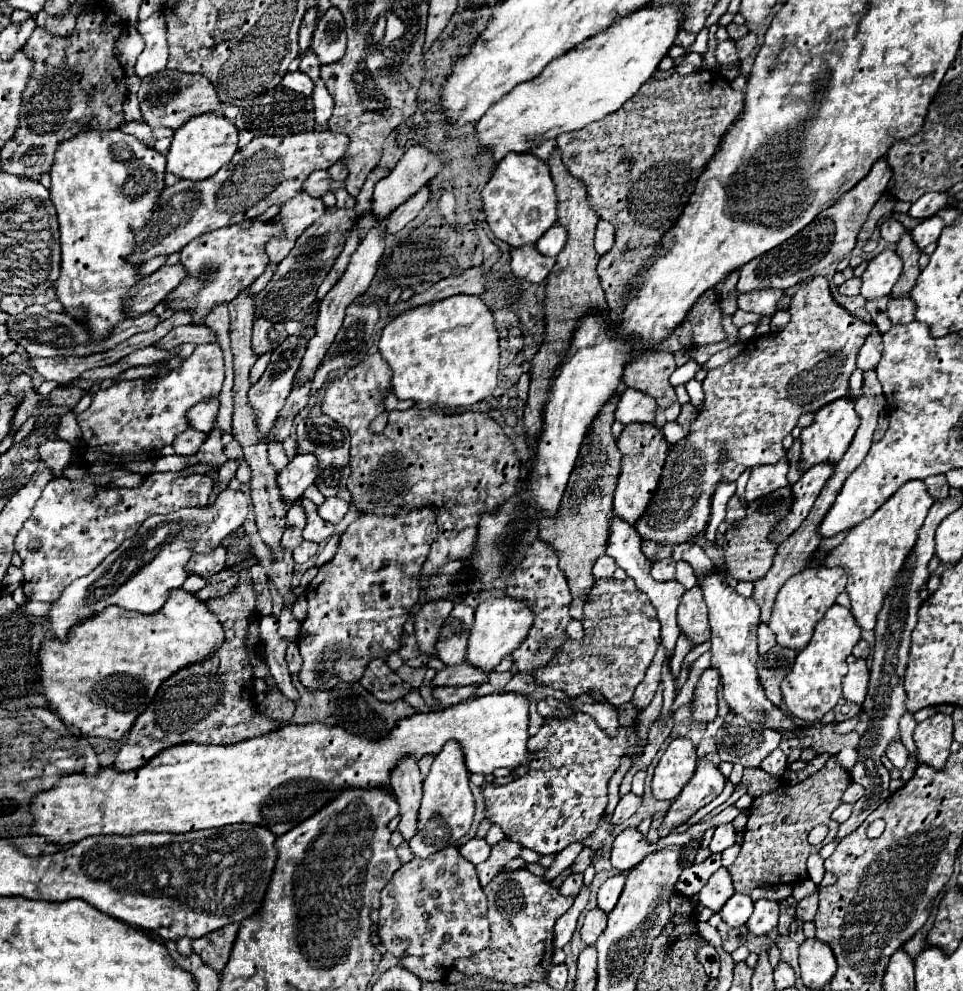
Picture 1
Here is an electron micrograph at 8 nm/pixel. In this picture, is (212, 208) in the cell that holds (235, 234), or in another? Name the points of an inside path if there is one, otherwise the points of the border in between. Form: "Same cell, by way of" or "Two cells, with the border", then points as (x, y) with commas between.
Two cells, with the border (180, 252), (190, 241), (202, 236), (204, 233), (252, 220)

